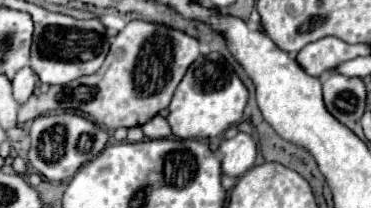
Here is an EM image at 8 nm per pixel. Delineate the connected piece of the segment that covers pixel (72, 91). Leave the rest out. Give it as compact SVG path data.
M131 21L115 37L109 55L101 69L93 75L83 75L63 87L49 87L47 93L31 95L27 103L19 107L17 123L33 121L43 113L53 113L61 109L77 109L87 115L97 125L107 129L137 127L153 119L159 111L167 109L171 97L181 83L187 67L199 57L199 41L187 37L181 31L173 31L165 25L149 21Z

